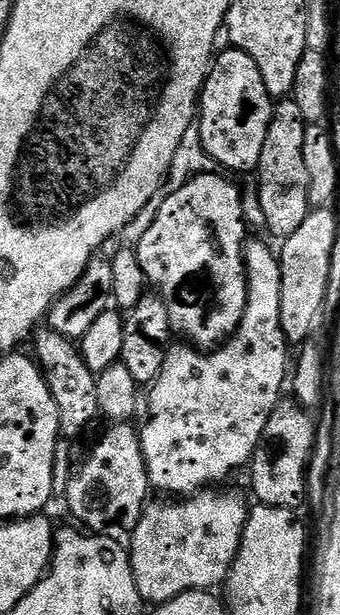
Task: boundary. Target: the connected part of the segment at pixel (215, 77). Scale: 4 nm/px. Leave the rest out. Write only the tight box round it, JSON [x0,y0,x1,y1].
[197,50,275,172]

